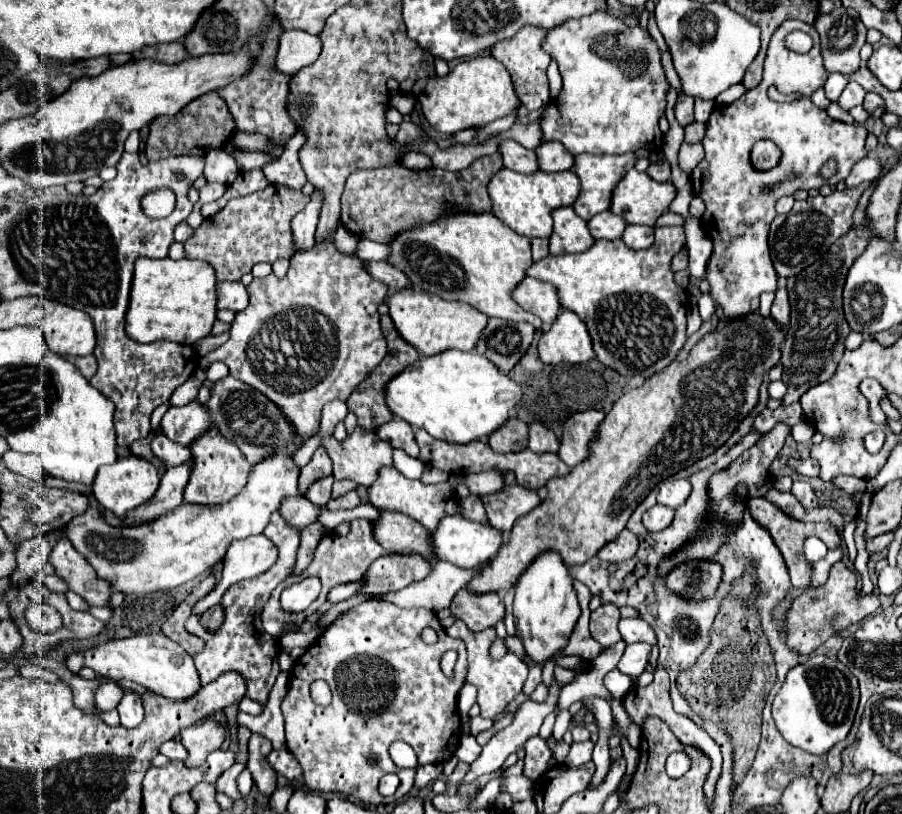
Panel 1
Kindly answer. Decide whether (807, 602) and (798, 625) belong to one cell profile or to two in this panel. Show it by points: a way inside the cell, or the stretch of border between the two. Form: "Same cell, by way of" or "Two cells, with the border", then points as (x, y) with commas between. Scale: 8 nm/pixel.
Same cell, by way of (799, 611)

